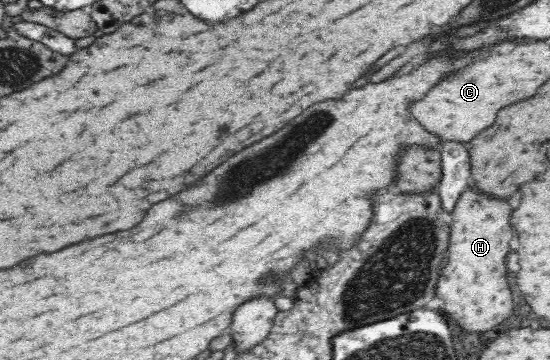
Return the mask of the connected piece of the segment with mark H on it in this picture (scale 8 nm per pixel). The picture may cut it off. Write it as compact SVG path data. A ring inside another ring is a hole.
M467 189L459 195L455 207L448 213L450 222L447 263L439 279L437 297L445 301L445 313L467 331L489 331L513 315L513 295L507 283L505 259L509 255L509 225L513 205L509 199Z

